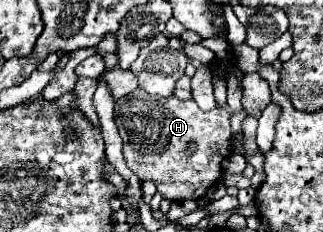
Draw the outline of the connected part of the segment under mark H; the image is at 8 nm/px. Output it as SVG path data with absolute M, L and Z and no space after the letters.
M137 89L131 97L115 103L115 123L123 139L123 155L127 167L139 179L151 179L157 185L157 191L163 199L169 201L197 201L203 199L211 185L223 177L223 159L231 153L231 129L229 129L229 111L225 107L215 107L213 111L201 111L193 99L181 101L177 97L155 97Z

